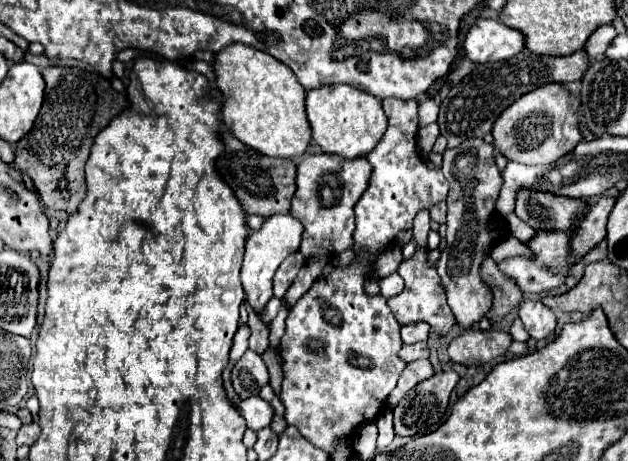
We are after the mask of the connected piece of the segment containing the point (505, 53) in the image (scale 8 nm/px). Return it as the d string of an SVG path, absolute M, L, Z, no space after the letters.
M478 18L466 34L464 54L476 64L502 62L526 50L526 38L520 30L502 26L500 20Z

